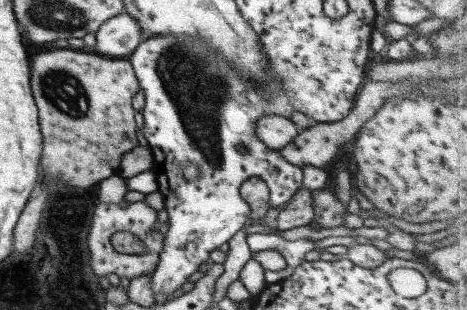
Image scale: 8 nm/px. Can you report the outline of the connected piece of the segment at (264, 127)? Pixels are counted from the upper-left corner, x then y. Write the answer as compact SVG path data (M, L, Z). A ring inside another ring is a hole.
M264 115L258 120L255 130L257 136L272 149L292 143L301 129L290 118L280 115Z

